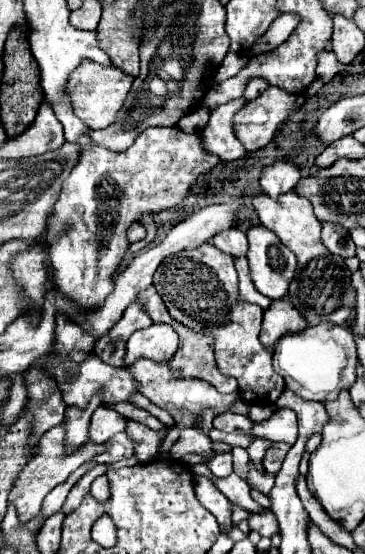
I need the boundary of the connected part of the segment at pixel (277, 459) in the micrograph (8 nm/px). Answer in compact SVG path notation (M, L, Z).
M284 442L270 444L270 448L266 450L264 460L262 460L262 464L264 464L264 468L266 468L266 472L268 472L268 474L276 474L276 472L280 470L280 466L282 466L284 456L286 456L286 452L288 452L288 450L290 450L290 446L288 446L288 444L284 444Z

